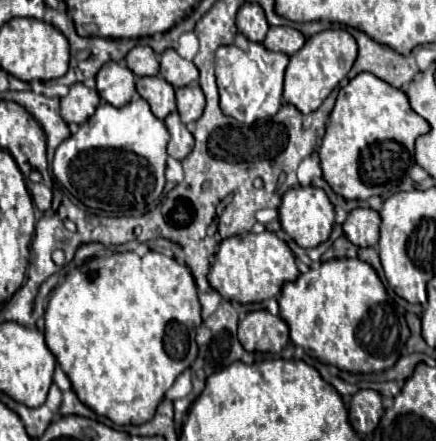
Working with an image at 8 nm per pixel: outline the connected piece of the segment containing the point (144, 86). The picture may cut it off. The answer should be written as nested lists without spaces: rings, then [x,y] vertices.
[[[160,75],[138,77],[136,79],[136,91],[140,93],[140,97],[144,97],[150,103],[152,113],[158,119],[164,119],[168,113],[172,113],[176,109],[174,87],[166,79],[162,79]]]

